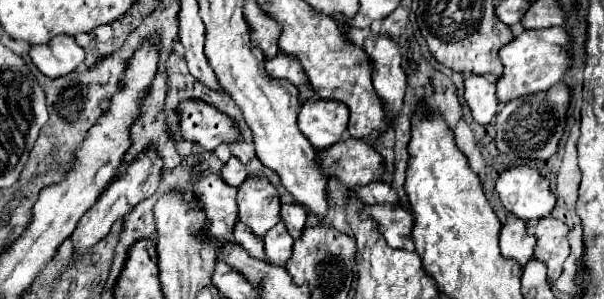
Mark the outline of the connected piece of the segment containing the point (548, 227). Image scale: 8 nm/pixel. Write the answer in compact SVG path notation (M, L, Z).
M545 217L529 225L529 233L535 235L537 239L535 257L547 265L549 281L553 283L561 275L563 261L569 255L569 243L567 243L569 227L555 217Z

